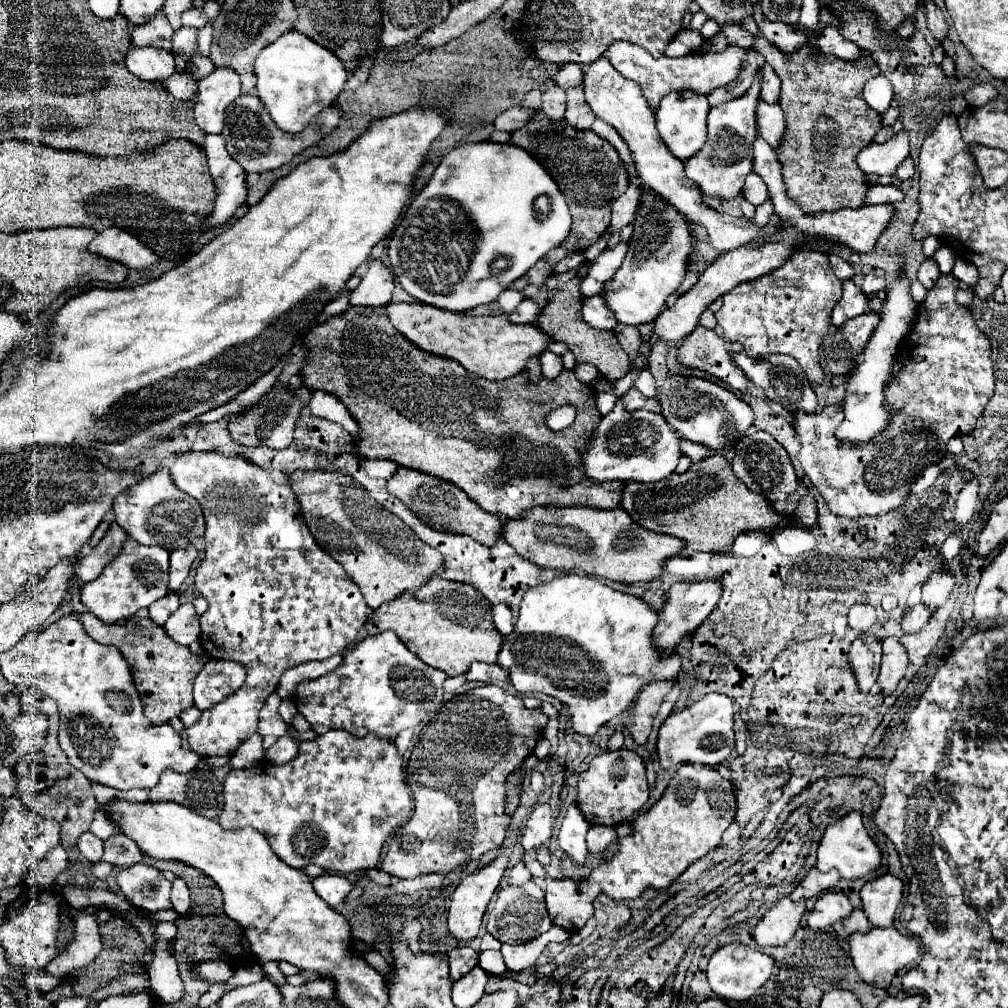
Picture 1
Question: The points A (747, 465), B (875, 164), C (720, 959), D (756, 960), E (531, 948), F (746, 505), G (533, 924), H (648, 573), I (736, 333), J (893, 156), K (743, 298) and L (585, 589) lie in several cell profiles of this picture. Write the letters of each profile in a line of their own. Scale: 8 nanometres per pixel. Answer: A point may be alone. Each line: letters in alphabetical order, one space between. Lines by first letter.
A
B J
C D
E
F
G
H
I K
L

